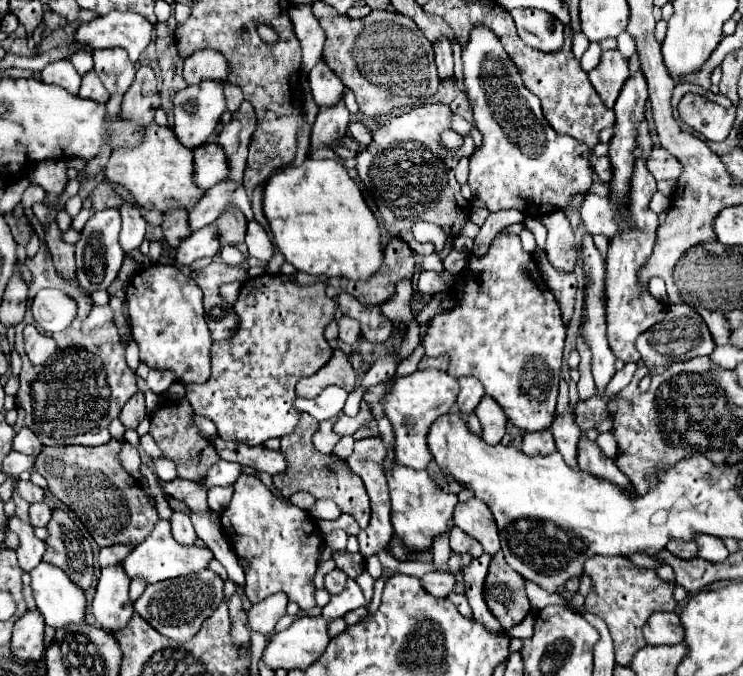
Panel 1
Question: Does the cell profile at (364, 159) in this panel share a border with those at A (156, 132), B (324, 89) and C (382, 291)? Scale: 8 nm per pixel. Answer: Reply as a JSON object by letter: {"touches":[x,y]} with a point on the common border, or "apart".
{"A":"apart","B":"apart","C":{"touches":[408,244]}}

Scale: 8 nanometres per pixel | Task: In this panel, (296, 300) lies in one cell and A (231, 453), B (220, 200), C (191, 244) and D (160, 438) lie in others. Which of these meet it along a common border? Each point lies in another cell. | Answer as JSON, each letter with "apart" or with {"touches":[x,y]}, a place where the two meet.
{"A":{"touches":[238,441]},"B":"apart","C":"apart","D":{"touches":[190,405]}}

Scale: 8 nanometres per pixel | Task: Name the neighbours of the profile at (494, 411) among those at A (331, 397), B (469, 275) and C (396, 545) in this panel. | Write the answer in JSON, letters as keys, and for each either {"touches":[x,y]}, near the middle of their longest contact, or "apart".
{"A":"apart","B":{"touches":[499,405]},"C":"apart"}

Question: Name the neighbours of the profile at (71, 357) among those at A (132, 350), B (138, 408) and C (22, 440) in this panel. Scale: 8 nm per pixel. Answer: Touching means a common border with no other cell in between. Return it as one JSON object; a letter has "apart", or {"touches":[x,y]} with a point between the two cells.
{"A":{"touches":[126,362]},"B":{"touches":[125,402]},"C":{"touches":[31,431]}}

